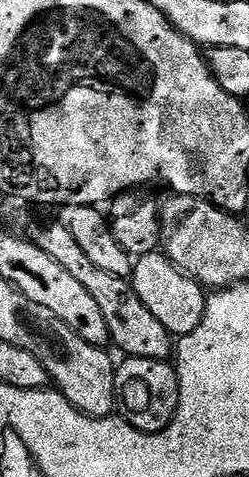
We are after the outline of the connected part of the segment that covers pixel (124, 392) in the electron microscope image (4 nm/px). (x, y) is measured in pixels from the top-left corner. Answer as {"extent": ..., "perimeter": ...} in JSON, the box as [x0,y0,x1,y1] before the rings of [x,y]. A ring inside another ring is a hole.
{"extent":[113,357,181,434],"perimeter":[[[126,357],[124,361],[122,366],[120,363],[115,369],[113,393],[120,417],[131,423],[140,434],[157,434],[167,429],[179,408],[181,379],[178,367],[169,360],[160,362]]]}

